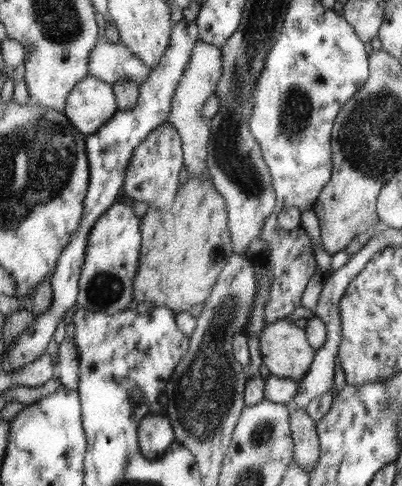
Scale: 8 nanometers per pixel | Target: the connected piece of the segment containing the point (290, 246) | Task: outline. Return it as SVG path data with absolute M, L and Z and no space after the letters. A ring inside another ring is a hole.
M277 211L269 216L265 228L261 230L260 236L267 242L267 248L260 252L259 256L247 255L253 264L254 277L256 278L257 291L260 286L260 268L266 266L268 270L268 295L264 302L264 322L271 324L277 320L288 319L289 314L301 306L301 294L307 288L307 282L315 276L317 264L313 258L313 248L311 241L305 229L297 227L295 230L287 231L280 227Z

